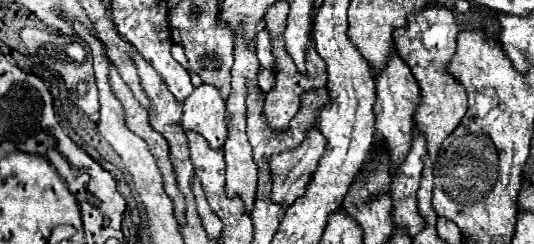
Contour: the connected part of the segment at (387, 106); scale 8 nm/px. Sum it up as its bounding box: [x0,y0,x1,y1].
[374,53,420,165]

